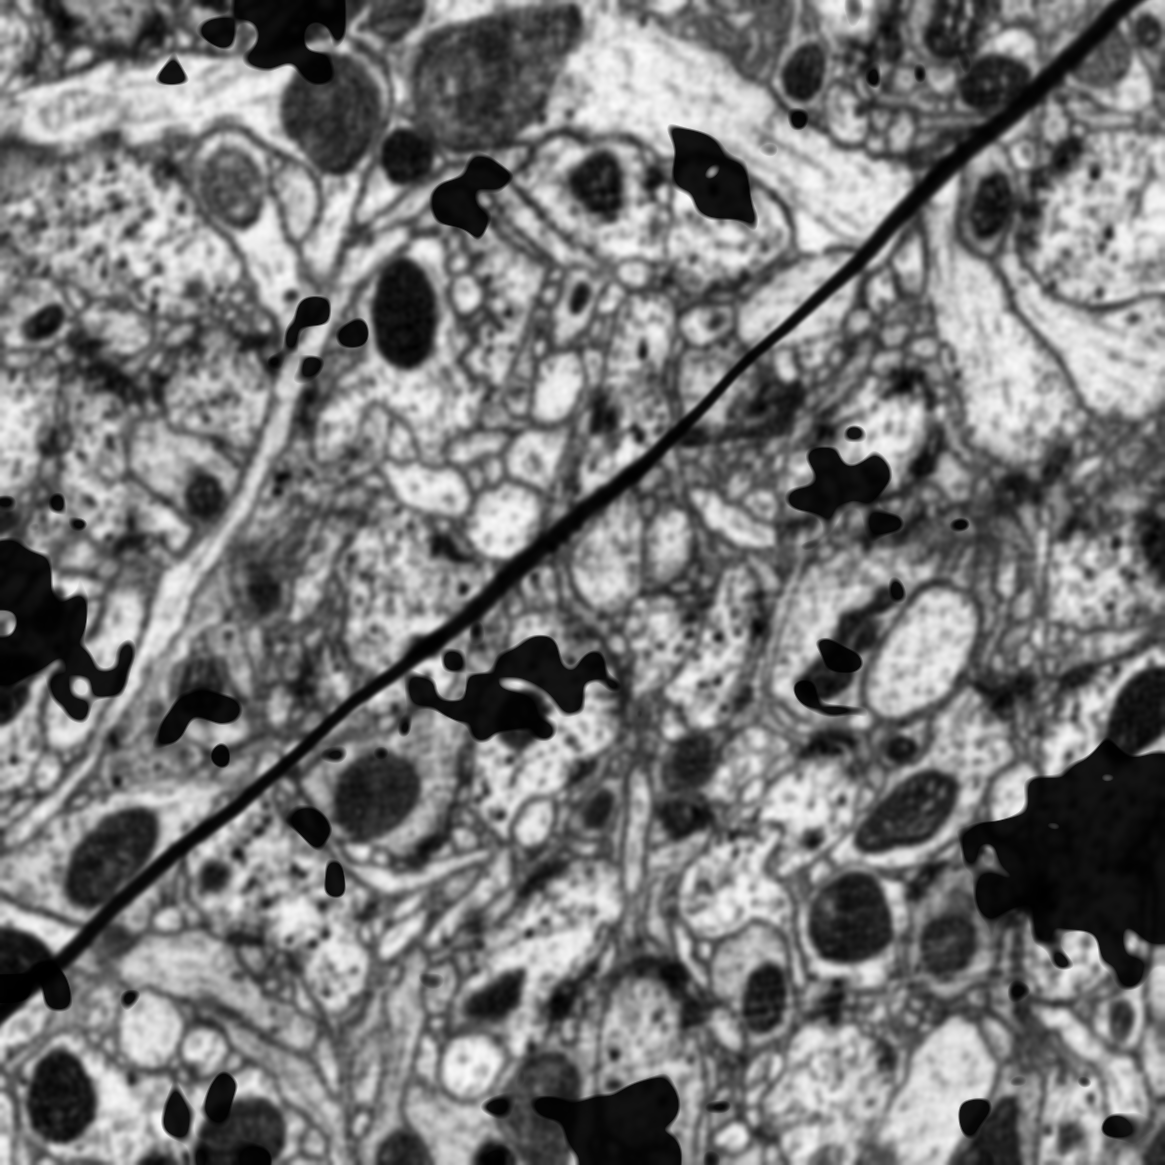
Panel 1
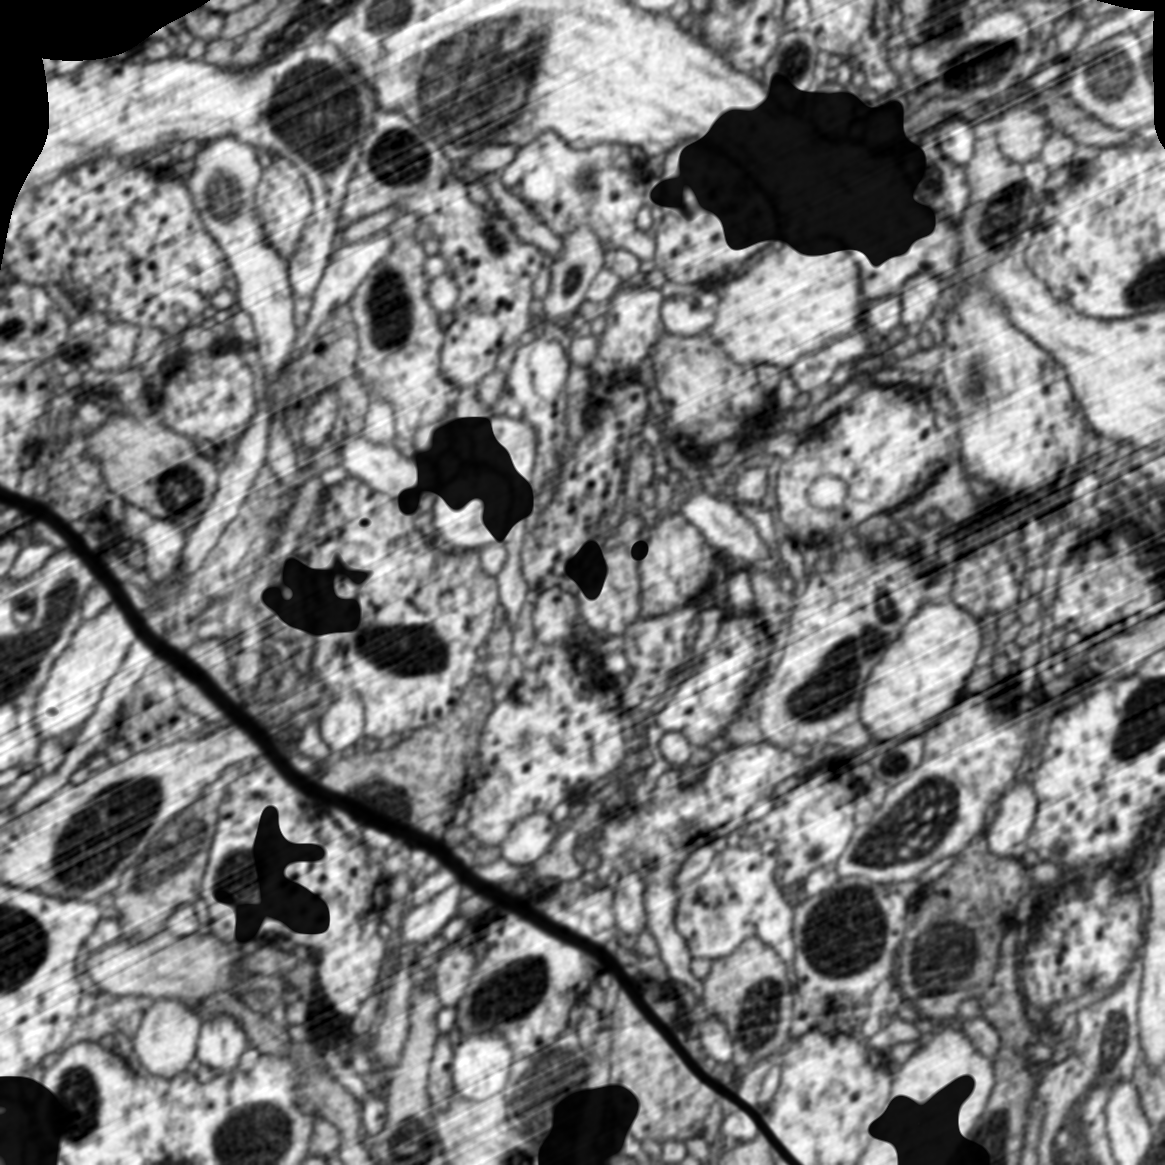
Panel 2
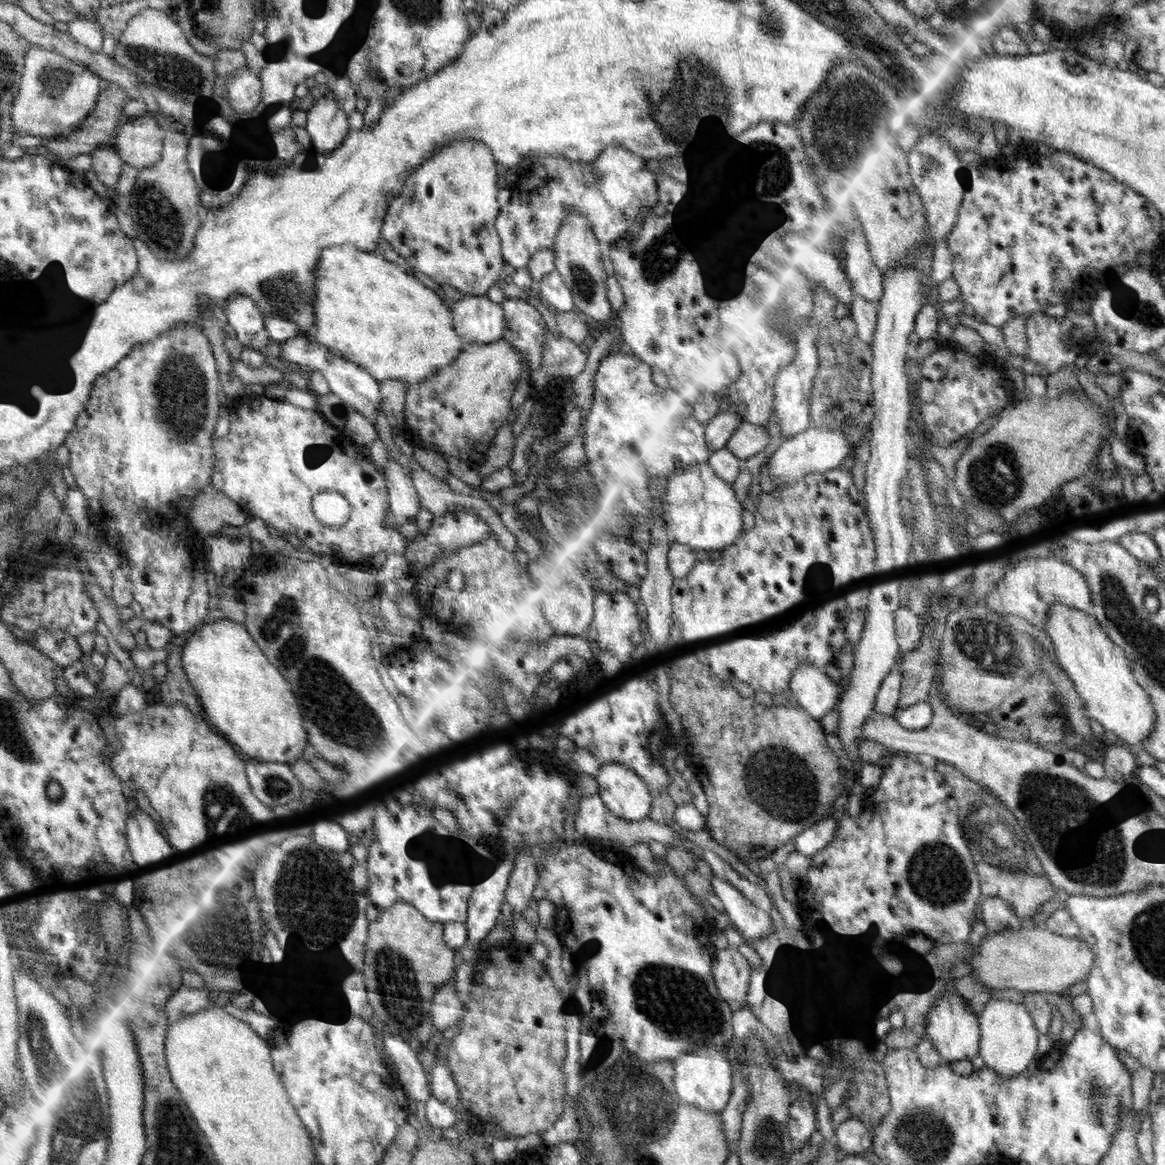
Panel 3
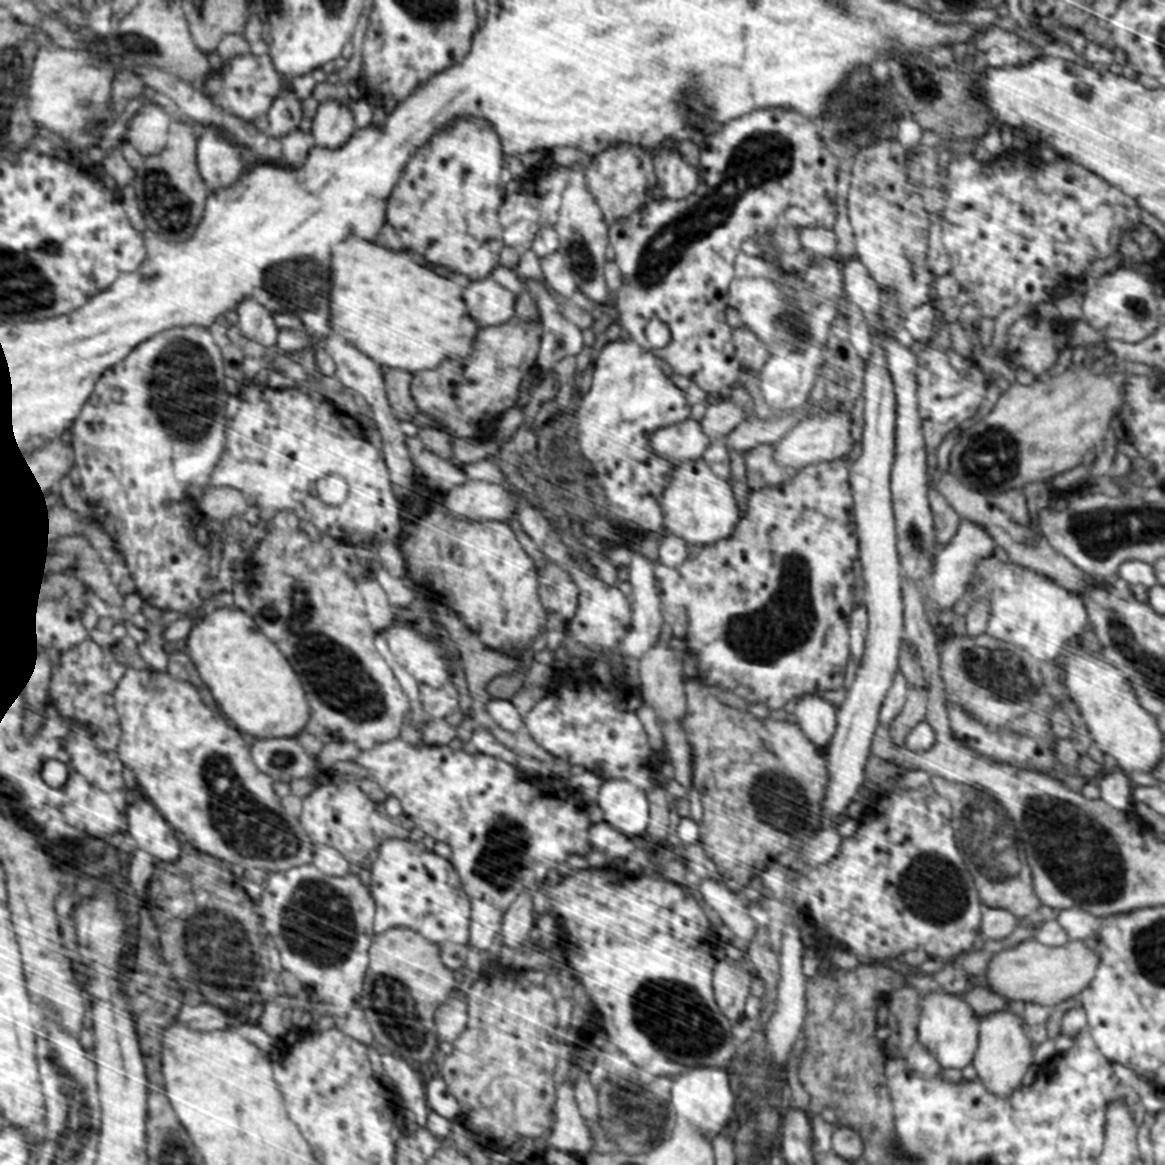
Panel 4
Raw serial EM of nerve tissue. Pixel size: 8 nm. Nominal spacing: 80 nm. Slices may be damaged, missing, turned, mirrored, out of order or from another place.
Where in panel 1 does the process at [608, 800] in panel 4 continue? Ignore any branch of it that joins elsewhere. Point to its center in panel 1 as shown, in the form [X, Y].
[532, 827]

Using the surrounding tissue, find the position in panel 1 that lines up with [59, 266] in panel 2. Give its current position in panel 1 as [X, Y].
[71, 256]

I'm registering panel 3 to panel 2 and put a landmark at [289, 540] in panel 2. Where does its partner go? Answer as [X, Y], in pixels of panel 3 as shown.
[878, 541]

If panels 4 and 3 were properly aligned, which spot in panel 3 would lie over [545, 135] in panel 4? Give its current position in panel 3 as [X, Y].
[540, 145]

